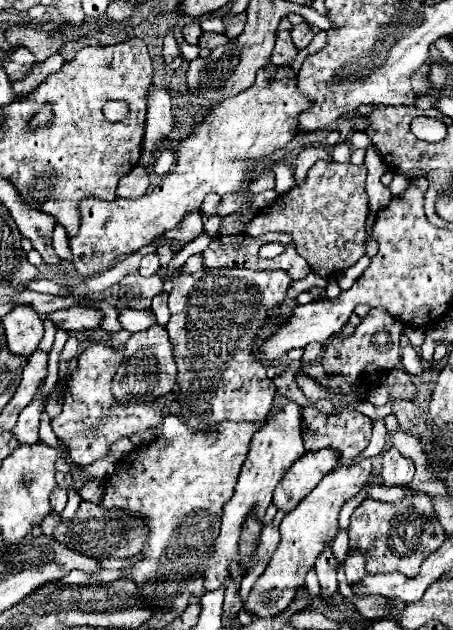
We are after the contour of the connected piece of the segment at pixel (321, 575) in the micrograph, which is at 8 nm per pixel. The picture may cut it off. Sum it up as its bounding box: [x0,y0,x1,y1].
[314,547,338,599]

